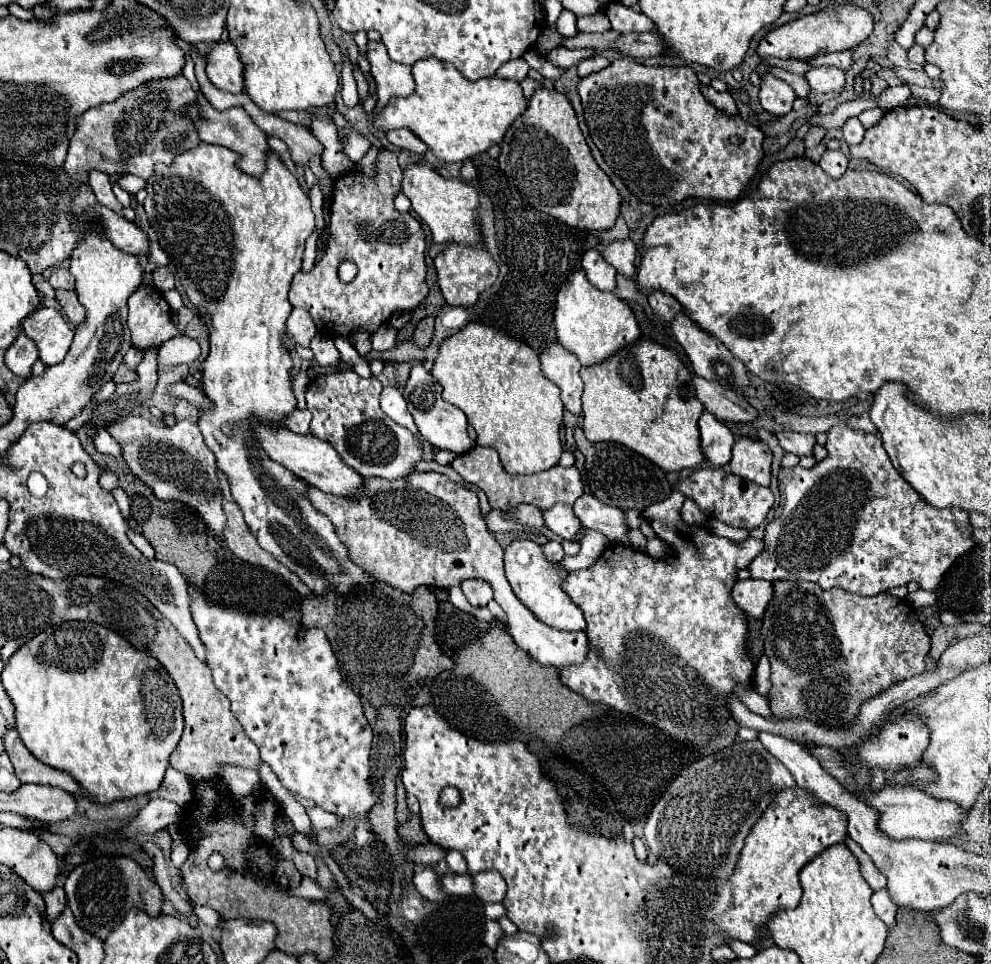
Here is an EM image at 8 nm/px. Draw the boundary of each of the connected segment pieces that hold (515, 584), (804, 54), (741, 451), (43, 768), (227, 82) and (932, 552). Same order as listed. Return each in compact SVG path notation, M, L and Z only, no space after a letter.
M517 539L505 549L505 573L507 579L517 593L517 597L523 601L523 605L545 625L561 629L561 631L581 631L585 629L583 611L563 593L561 581L565 577L565 571L547 561L541 553L541 547L529 539Z
M835 5L827 7L819 13L803 15L795 21L789 21L773 31L769 31L759 47L757 53L761 59L765 57L779 57L779 59L799 59L799 61L809 61L813 57L821 57L827 53L835 51L845 51L857 47L861 41L865 41L873 31L873 17L855 5Z
M747 437L737 439L733 445L729 467L733 475L767 487L771 477L771 449L761 441L753 441Z
M9 729L5 733L5 753L9 755L15 775L19 777L21 783L37 783L37 785L51 785L59 787L67 793L77 793L79 785L69 777L65 771L57 771L39 759L35 759L27 747L19 741L19 733L15 729Z
M219 41L215 43L207 55L207 77L209 81L227 93L239 93L243 91L243 69L241 59L237 55L237 49L231 41Z
M837 425L837 427L831 427L829 433L827 433L827 459L823 459L821 463L817 463L813 469L803 469L803 467L795 467L795 469L781 469L779 471L779 493L781 493L781 505L779 505L779 519L781 519L781 525L779 527L767 527L765 529L765 549L763 553L759 553L759 557L753 559L753 563L749 565L749 571L751 571L751 577L753 579L765 579L765 581L797 581L797 579L803 579L803 581L813 581L817 583L819 587L823 589L833 589L833 587L839 587L839 589L845 589L845 591L851 591L851 593L857 593L857 595L863 595L863 597L871 597L871 595L877 595L877 593L883 593L891 587L899 587L899 585L907 585L909 581L915 581L919 583L921 589L927 589L927 591L935 591L943 573L953 565L953 561L967 553L975 541L971 537L973 533L973 527L969 523L969 515L967 511L963 509L955 509L955 507L947 507L947 509L937 509L933 505L927 505L913 489L911 485L907 485L903 481L903 477L899 477L899 473L893 469L891 465L891 459L887 455L887 451L883 449L881 445L881 437L877 435L871 435L871 433L865 433L865 431L859 431L859 429L851 429L847 425Z

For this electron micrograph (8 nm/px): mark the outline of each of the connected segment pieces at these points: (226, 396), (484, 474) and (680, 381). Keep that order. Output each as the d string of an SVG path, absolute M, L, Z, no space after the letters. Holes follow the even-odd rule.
M201 143L175 157L169 167L165 163L155 165L145 187L145 213L151 229L159 237L159 245L169 255L189 301L203 313L211 315L201 317L209 329L209 355L199 365L203 395L211 401L211 407L199 409L197 425L207 447L215 453L217 467L229 481L233 501L243 511L245 523L257 537L259 545L279 563L287 565L315 595L327 595L333 589L345 595L357 585L373 583L375 579L349 557L345 543L339 539L335 525L327 515L311 505L307 499L307 483L287 467L275 463L263 451L253 431L257 425L283 427L285 417L295 411L297 405L291 385L293 359L283 341L287 337L285 321L293 309L287 293L293 275L301 271L303 249L307 237L313 233L315 215L309 197L301 191L293 173L273 151L267 155L267 169L259 179L239 171L235 167L237 159L239 155L227 147ZM221 425L229 425L231 433L223 433Z
M479 445L469 449L467 453L455 457L451 467L461 475L463 481L477 485L487 495L489 505L493 509L499 509L499 511L511 511L519 503L529 503L529 505L539 507L541 511L547 511L547 509L551 509L551 505L555 505L559 501L573 505L575 497L579 497L579 493L583 493L581 475L575 467L565 469L561 465L555 465L547 471L541 471L541 475L515 475L515 477L511 477L509 473L505 473L501 469L501 461L499 461L499 455L495 453L495 449L479 447Z
M639 339L601 365L581 367L581 379L585 383L581 395L583 431L589 441L617 441L665 473L695 469L705 459L697 427L703 405L689 383L689 369L671 349Z

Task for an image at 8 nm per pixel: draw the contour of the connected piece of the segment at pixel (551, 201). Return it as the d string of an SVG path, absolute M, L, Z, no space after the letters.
M547 87L533 93L527 111L509 125L497 161L531 207L575 229L611 229L615 225L621 195L595 163L575 111L563 93Z

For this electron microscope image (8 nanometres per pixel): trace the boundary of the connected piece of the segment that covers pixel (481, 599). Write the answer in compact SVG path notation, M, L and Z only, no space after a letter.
M467 579L461 581L461 591L473 607L485 607L493 599L493 589L483 579Z

